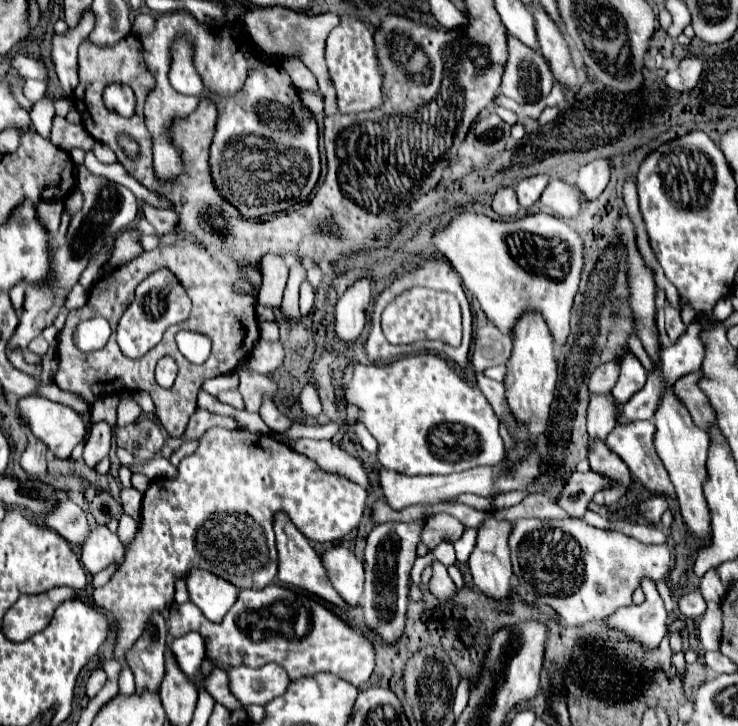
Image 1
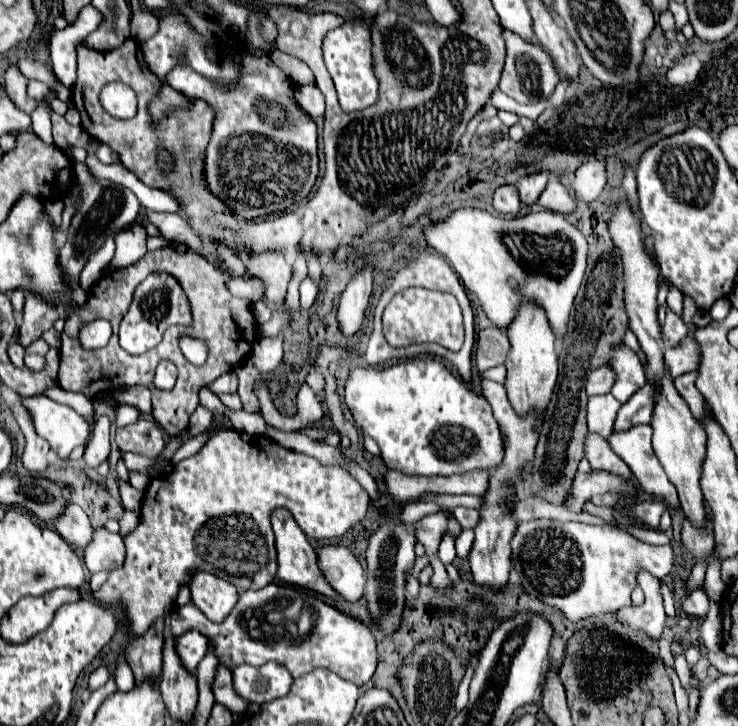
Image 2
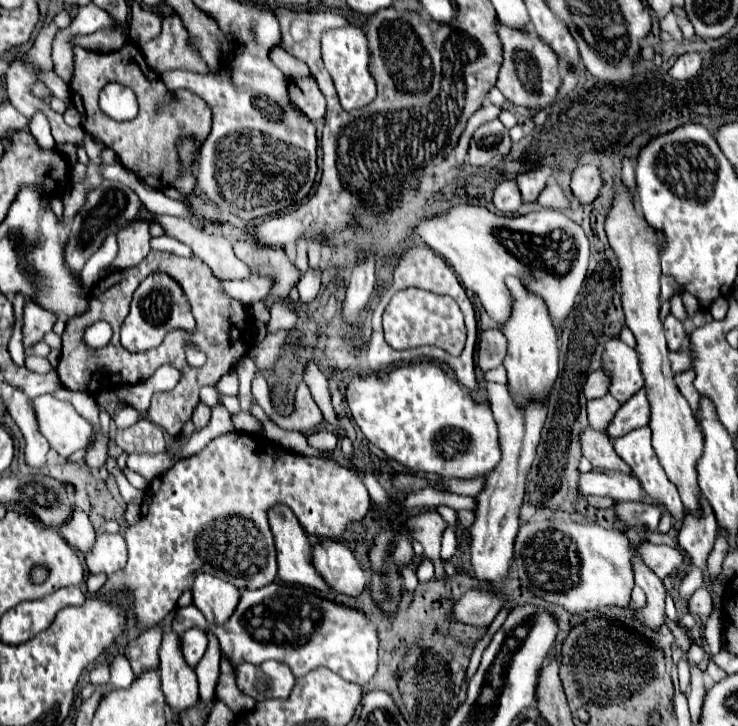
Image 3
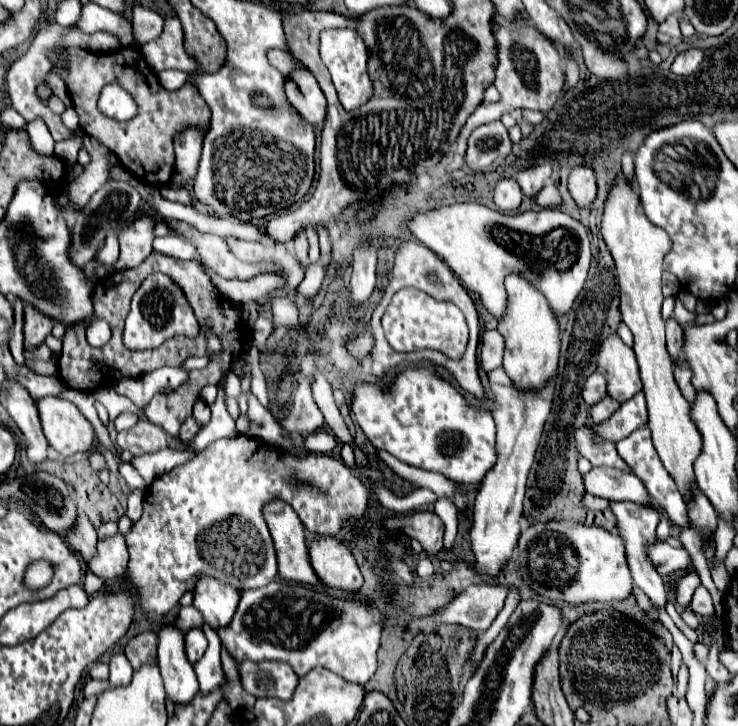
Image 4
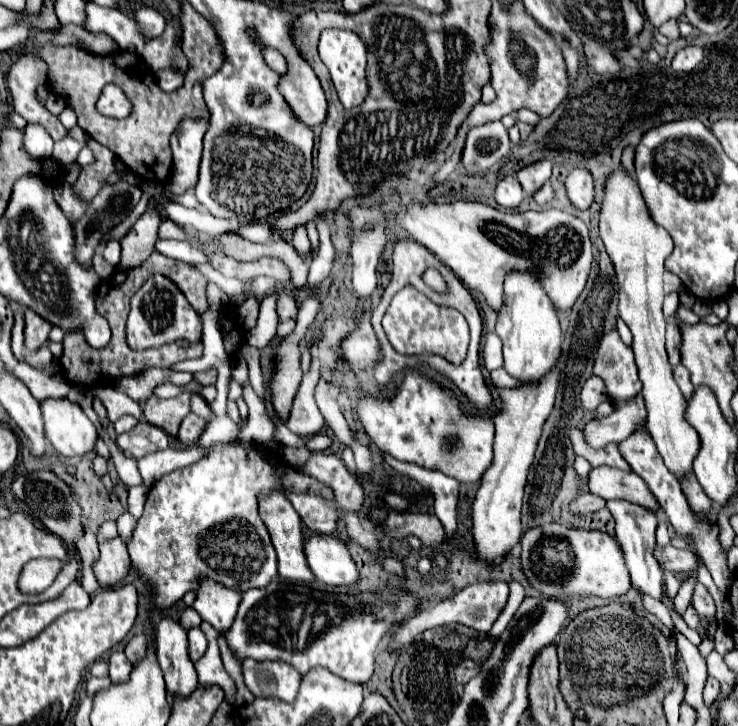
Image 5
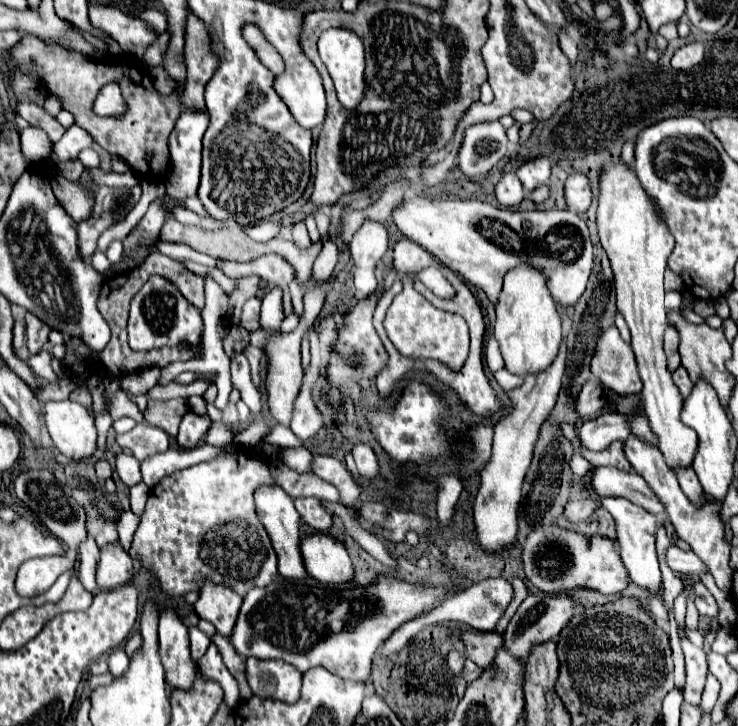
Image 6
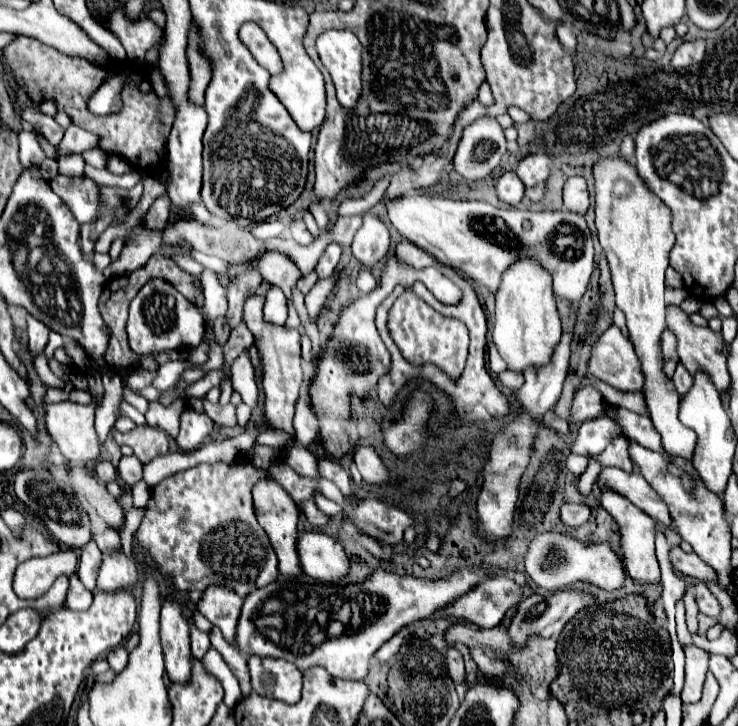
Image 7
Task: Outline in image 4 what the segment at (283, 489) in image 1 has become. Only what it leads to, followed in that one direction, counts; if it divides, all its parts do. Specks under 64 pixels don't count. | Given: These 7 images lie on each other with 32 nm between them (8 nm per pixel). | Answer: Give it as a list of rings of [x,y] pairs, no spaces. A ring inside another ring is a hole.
[[[238,434],[232,438],[222,438],[198,452],[186,464],[162,474],[148,486],[142,518],[134,522],[126,534],[130,562],[126,572],[116,578],[116,582],[126,580],[128,586],[132,586],[138,606],[148,622],[160,622],[162,614],[170,612],[178,604],[180,596],[194,588],[196,578],[202,574],[224,580],[226,584],[232,584],[234,580],[242,582],[244,578],[244,590],[266,586],[278,574],[276,552],[262,516],[262,508],[272,502],[272,498],[288,502],[296,510],[302,524],[320,536],[336,536],[344,522],[360,520],[368,508],[368,490],[360,478],[332,454],[308,454],[306,458],[292,458],[288,452],[282,450],[280,454],[268,442],[252,436]]]

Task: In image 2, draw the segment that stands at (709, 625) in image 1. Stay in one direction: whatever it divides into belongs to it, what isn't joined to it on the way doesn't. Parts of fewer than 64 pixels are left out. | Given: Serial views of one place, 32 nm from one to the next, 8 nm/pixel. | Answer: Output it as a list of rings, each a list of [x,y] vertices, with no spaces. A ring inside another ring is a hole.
[[[710,602],[710,610],[708,610],[708,614],[704,616],[702,626],[700,626],[702,644],[706,646],[706,650],[712,650],[712,652],[718,652],[718,650],[720,650],[720,632],[722,632],[720,616],[722,616],[720,604]]]

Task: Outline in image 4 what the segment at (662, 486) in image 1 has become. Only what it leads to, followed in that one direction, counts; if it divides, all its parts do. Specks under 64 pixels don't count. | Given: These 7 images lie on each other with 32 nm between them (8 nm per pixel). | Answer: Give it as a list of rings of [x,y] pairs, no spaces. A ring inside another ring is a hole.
[[[644,426],[644,428],[638,428],[638,430],[632,432],[630,436],[626,436],[624,440],[618,440],[618,442],[616,442],[616,450],[618,450],[620,458],[632,468],[632,472],[644,482],[644,488],[648,490],[650,498],[654,500],[656,506],[660,506],[660,508],[666,512],[666,516],[672,520],[672,524],[674,524],[678,530],[688,528],[688,516],[686,516],[688,506],[686,506],[684,498],[680,496],[678,486],[674,484],[674,480],[672,480],[672,478],[668,476],[668,472],[664,470],[664,466],[662,466],[662,462],[660,462],[660,458],[658,458],[658,454],[656,454],[656,450],[654,450],[654,446],[652,446],[648,428],[646,428],[646,426]]]

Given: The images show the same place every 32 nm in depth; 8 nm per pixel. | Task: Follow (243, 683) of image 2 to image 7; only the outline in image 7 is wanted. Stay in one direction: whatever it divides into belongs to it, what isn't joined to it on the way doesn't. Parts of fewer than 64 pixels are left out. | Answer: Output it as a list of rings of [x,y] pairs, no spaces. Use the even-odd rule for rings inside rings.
[[[248,658],[252,690],[260,696],[276,698],[286,704],[296,704],[302,690],[302,672],[280,658]]]

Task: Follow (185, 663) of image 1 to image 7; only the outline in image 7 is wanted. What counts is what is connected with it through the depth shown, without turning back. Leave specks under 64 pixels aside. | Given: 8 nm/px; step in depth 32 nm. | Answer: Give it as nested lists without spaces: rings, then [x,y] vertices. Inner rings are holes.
[[[190,626],[190,642],[192,642],[192,656],[194,658],[202,658],[210,648],[208,634],[198,630],[196,626]]]

